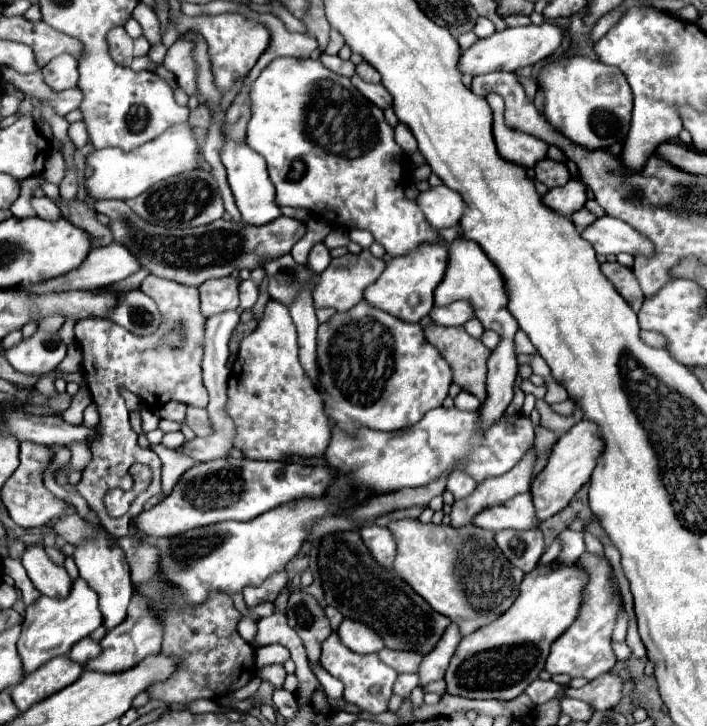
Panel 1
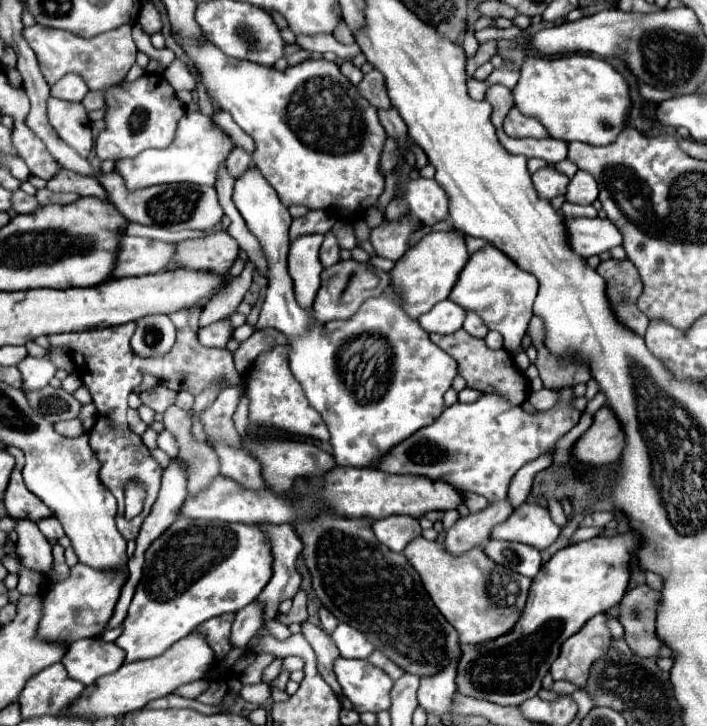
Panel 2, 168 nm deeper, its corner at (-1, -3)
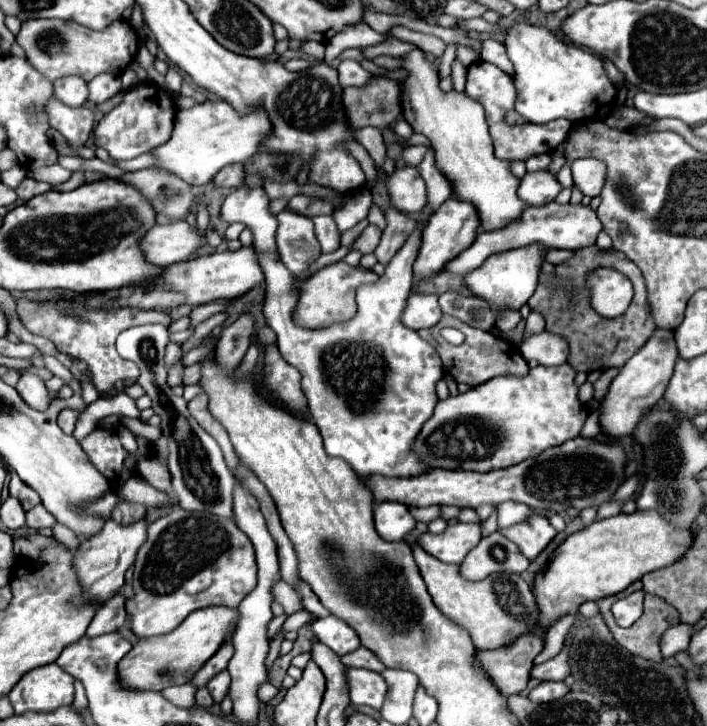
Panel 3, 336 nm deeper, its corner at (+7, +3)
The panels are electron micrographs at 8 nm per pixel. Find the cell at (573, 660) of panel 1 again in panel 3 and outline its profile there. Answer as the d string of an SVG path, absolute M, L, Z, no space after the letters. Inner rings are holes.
M564 645L564 649L550 661L542 663L542 665L534 665L532 669L532 677L538 681L562 681L566 675L570 675L570 665L568 665L568 647Z

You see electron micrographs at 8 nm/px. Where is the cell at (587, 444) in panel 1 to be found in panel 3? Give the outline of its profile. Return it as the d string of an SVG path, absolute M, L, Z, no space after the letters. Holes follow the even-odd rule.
M654 331L650 343L642 347L628 363L620 369L618 377L612 381L608 395L600 405L600 425L606 435L622 437L630 435L638 421L642 419L644 411L658 403L668 387L668 381L674 371L674 363L678 359L678 349L674 347L674 331Z

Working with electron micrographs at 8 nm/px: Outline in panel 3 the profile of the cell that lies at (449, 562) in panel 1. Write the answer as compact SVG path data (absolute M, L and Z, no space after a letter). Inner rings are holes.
M416 543L412 545L412 551L434 605L454 623L462 625L470 633L474 645L480 651L506 647L508 643L514 643L514 639L518 639L520 635L536 631L538 627L536 597L530 585L520 575L500 573L490 575L482 581L468 581L460 575L458 565L448 565L438 561L436 557L430 557Z

